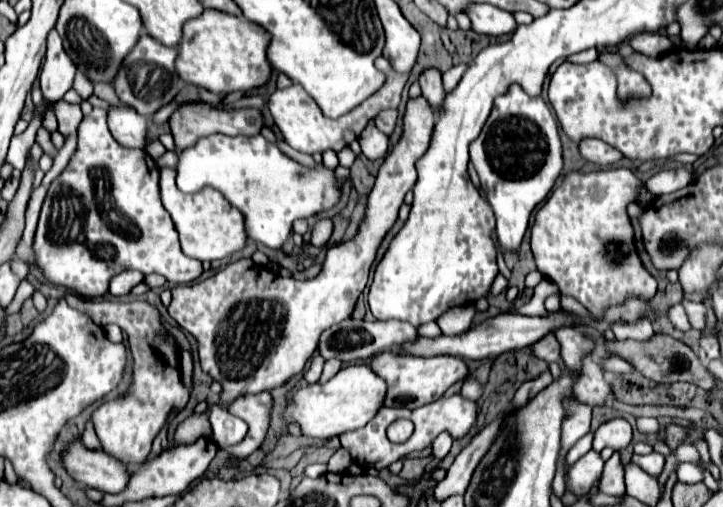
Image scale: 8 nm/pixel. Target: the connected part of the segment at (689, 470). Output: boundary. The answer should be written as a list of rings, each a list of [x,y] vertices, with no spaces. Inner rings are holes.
[[[679,463],[679,467],[677,467],[675,473],[677,473],[677,479],[683,481],[683,483],[697,483],[697,481],[703,479],[699,467],[695,467],[691,463]]]

